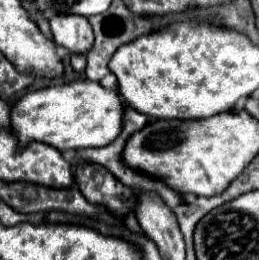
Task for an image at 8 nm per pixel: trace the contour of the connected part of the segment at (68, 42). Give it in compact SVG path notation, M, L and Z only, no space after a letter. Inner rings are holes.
M56 16L50 20L50 32L54 42L70 54L86 54L94 44L92 26L82 16Z

